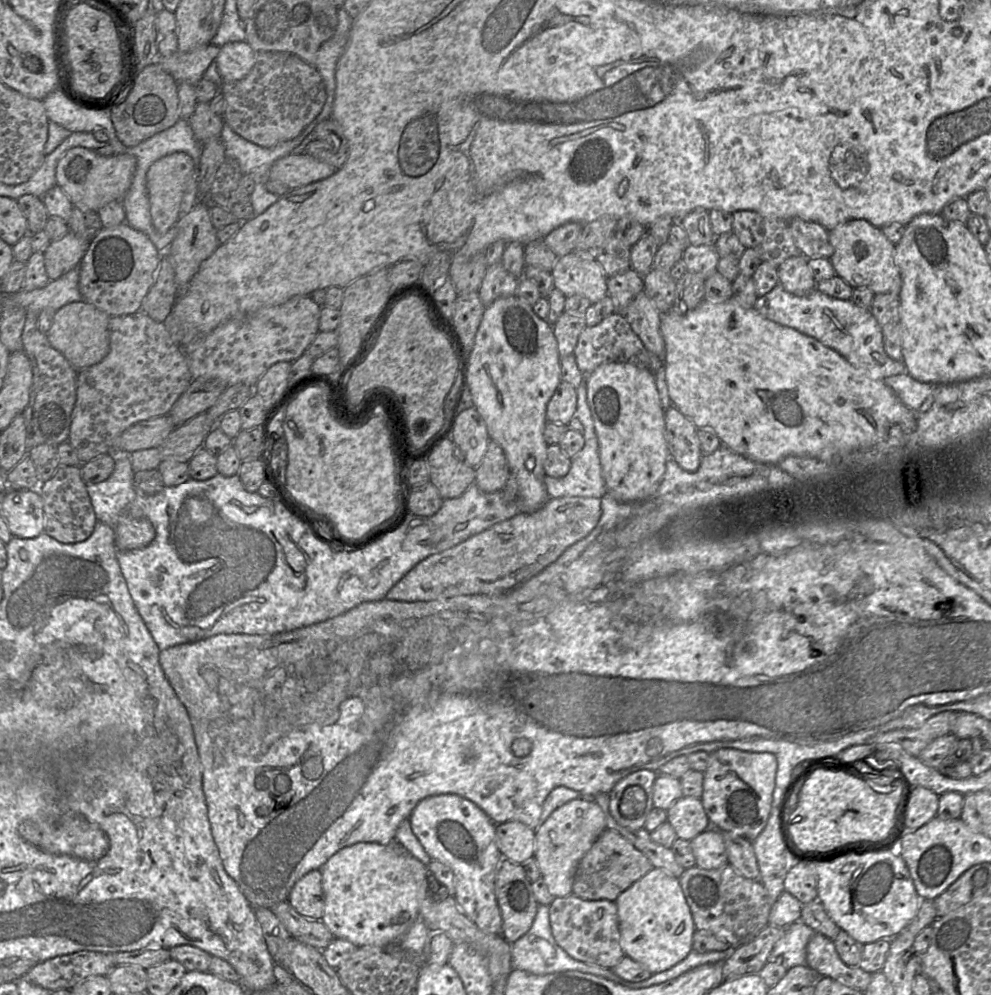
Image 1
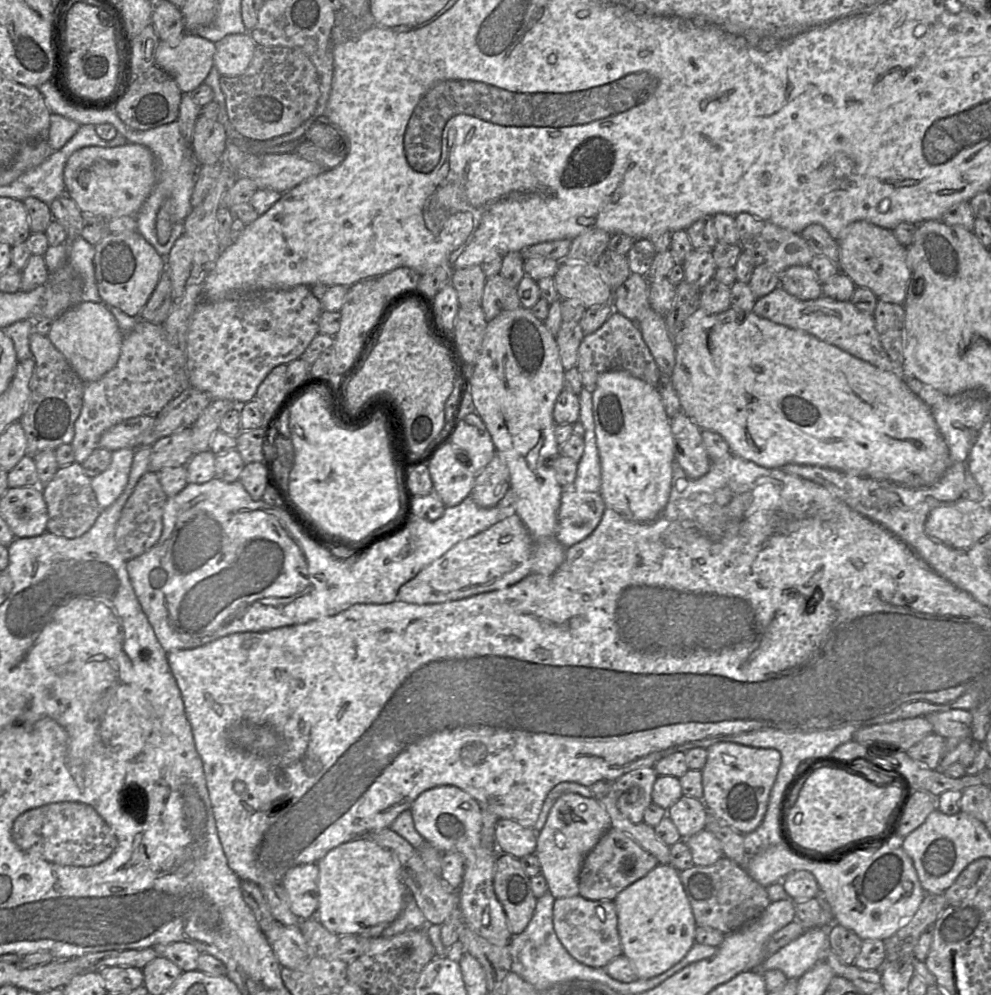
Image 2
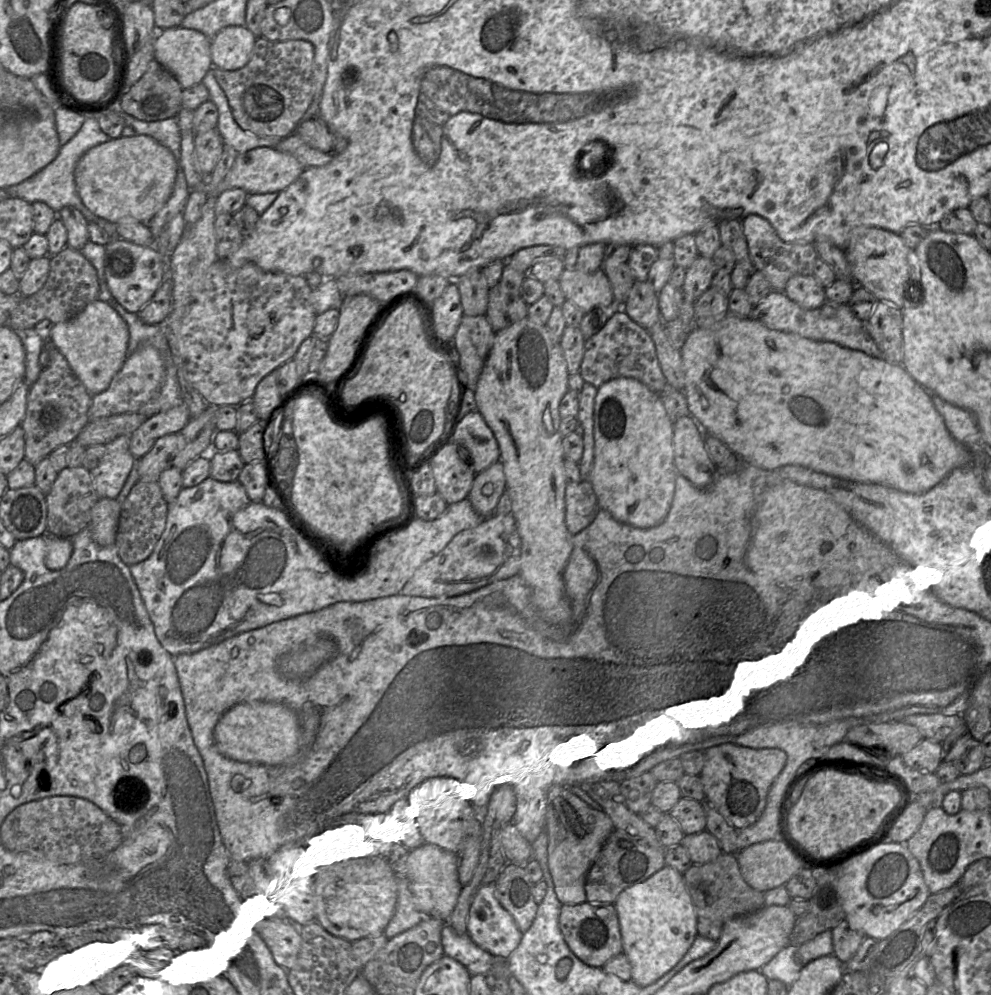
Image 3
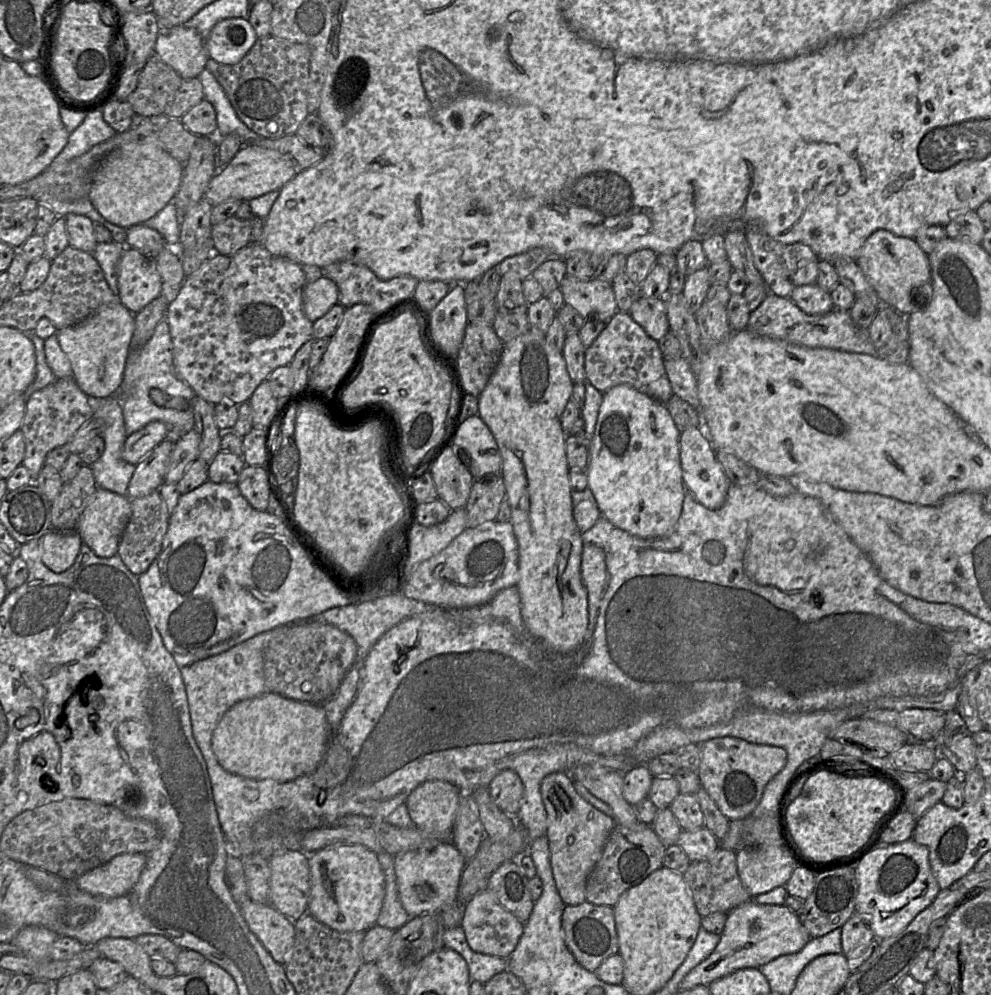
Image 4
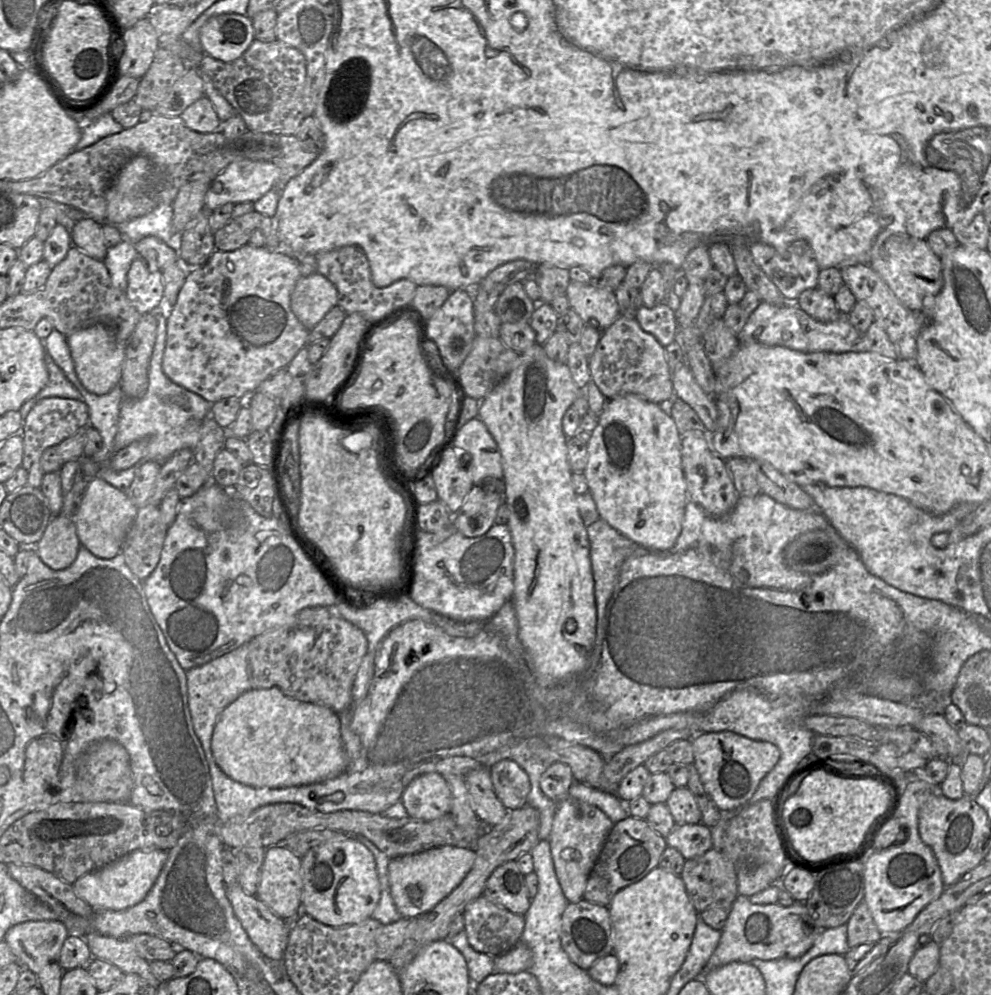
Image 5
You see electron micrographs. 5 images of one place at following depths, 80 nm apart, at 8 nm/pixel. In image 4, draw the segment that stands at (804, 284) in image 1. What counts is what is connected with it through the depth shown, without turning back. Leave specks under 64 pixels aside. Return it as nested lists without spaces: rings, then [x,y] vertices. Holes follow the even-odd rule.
[[[817,283],[795,287],[789,297],[803,312],[822,315],[834,308],[830,293]]]

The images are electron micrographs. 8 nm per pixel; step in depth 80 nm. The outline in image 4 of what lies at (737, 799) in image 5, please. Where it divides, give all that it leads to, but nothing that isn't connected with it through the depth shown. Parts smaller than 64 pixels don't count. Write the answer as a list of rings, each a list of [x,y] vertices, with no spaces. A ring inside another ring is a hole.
[[[718,737],[700,744],[697,774],[718,809],[728,820],[750,816],[759,803],[767,783],[779,773],[787,761],[786,751],[778,746],[754,744],[736,737]]]

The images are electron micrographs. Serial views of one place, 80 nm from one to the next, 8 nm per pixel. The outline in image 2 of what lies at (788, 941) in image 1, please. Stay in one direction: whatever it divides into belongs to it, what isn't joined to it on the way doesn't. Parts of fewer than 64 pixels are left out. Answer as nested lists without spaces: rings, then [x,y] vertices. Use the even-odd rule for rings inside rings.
[[[808,929],[803,935],[766,959],[758,969],[761,973],[768,970],[780,970],[787,979],[799,979],[804,973],[812,969],[818,962],[824,961],[829,948],[828,929]]]

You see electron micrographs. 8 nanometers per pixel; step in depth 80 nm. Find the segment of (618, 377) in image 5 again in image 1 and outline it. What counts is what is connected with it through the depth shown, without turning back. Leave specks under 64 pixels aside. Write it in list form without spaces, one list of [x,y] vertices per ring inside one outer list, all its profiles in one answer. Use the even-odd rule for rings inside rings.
[[[614,312],[595,326],[586,326],[581,332],[574,356],[585,378],[602,364],[626,362],[649,369],[649,354],[621,312]]]

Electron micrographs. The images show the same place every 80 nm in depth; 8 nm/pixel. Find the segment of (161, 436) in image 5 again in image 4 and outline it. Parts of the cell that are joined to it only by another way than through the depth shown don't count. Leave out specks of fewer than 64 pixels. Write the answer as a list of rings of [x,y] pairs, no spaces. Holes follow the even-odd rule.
[[[162,319],[155,327],[154,333],[151,338],[140,348],[131,348],[124,368],[124,375],[119,387],[119,398],[122,407],[122,413],[124,418],[126,435],[134,433],[140,430],[145,425],[152,421],[161,421],[167,428],[168,433],[166,439],[175,443],[182,436],[194,429],[195,422],[193,416],[193,410],[191,407],[191,400],[196,396],[195,392],[187,385],[177,374],[173,365],[173,344],[169,332],[169,326],[166,319]],[[159,389],[163,393],[172,397],[182,397],[189,403],[189,407],[185,410],[175,410],[173,408],[166,408],[156,405],[151,397],[150,390]]]

